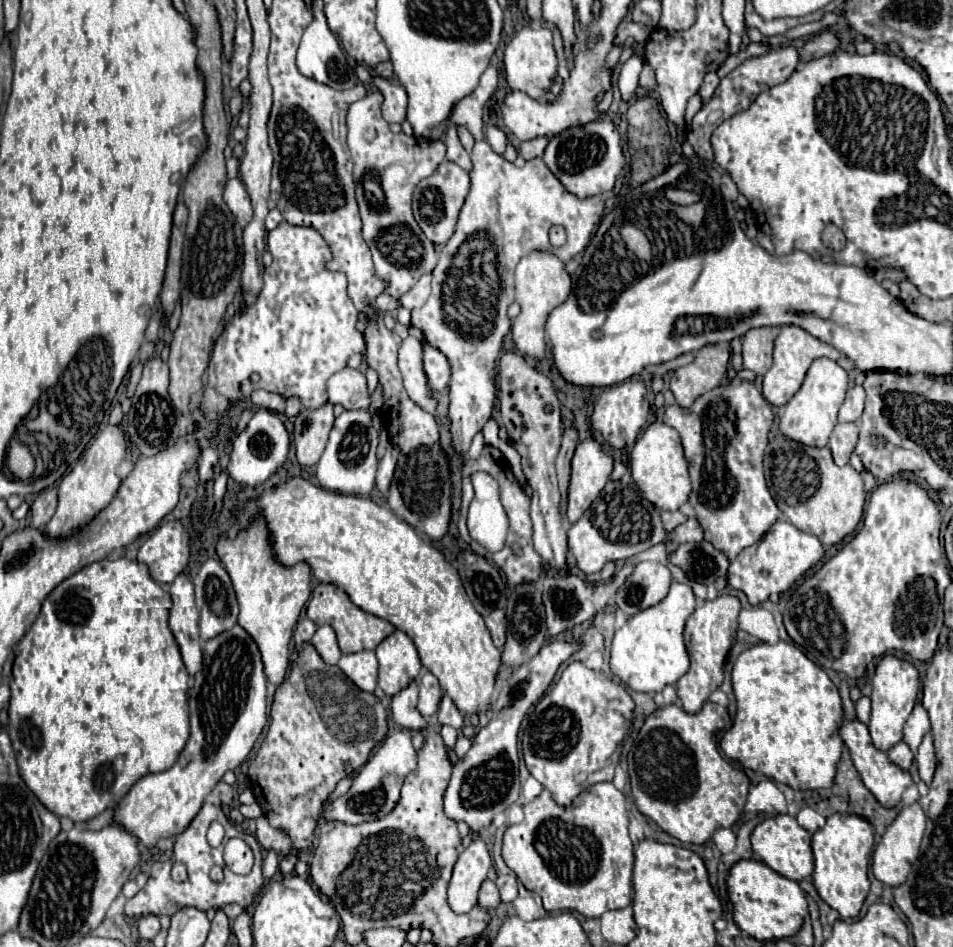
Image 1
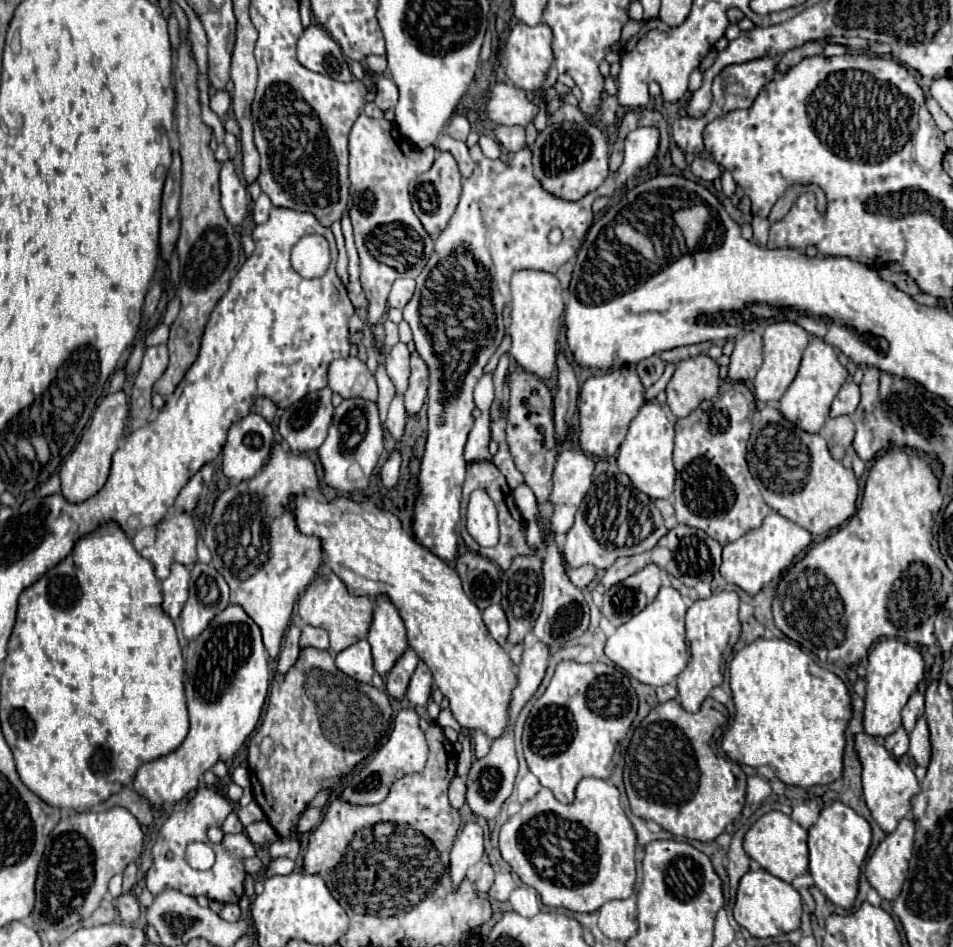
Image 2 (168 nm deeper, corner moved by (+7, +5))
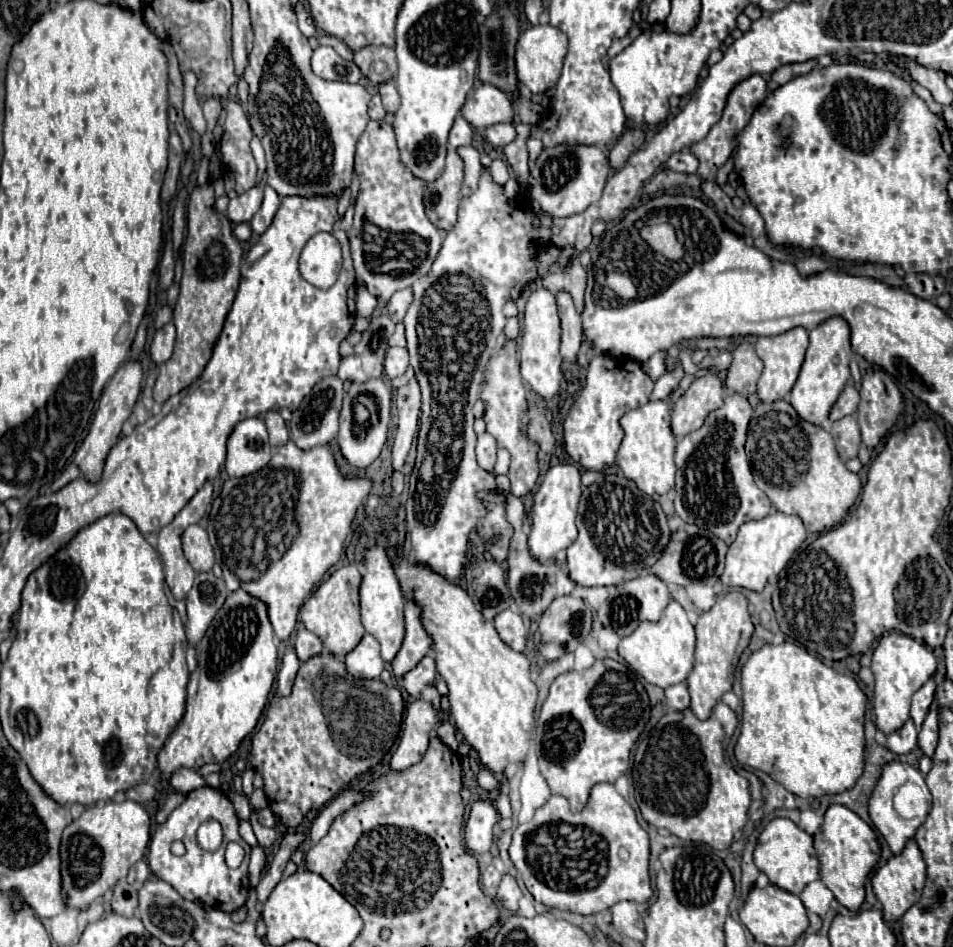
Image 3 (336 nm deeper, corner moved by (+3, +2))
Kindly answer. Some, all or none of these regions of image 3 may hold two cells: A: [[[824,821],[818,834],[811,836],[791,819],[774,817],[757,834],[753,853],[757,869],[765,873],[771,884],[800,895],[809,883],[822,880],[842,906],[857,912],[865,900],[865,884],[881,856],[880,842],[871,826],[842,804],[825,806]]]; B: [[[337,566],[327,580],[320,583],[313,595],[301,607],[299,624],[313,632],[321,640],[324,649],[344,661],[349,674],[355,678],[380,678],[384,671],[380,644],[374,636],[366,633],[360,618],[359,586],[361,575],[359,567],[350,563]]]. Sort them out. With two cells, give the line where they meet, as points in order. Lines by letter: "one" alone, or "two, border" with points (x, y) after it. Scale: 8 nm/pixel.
A: two, border (814, 836), (813, 846), (819, 860), (819, 874), (821, 878)
B: two, border (365, 632), (346, 654), (344, 660)

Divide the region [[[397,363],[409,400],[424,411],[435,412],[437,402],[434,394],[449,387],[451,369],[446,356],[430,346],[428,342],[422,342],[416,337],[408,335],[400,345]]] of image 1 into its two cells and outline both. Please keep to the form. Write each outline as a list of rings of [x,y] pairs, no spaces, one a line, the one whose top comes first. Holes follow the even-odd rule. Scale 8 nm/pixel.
[[[408,335],[400,345],[397,363],[409,400],[424,411],[435,412],[437,402],[429,391],[423,368],[423,342]]]
[[[425,341],[423,342],[423,368],[429,391],[435,394],[449,387],[451,369],[448,359]]]

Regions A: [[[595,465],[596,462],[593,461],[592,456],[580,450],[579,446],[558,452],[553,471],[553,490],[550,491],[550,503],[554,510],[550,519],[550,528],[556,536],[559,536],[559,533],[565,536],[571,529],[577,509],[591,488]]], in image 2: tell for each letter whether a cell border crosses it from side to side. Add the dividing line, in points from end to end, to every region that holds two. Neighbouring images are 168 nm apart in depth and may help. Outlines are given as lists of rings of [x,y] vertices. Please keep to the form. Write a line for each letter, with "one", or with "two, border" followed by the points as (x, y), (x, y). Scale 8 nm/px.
A: one

